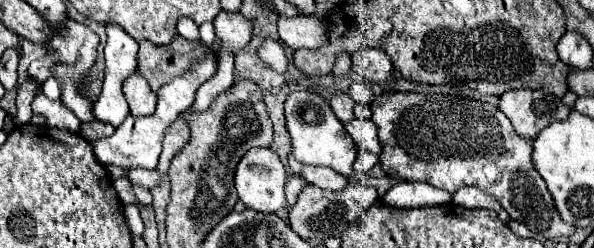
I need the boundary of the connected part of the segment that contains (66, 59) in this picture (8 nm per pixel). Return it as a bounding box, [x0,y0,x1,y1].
[28,19,96,121]

